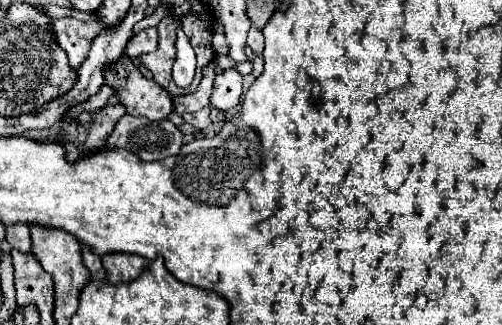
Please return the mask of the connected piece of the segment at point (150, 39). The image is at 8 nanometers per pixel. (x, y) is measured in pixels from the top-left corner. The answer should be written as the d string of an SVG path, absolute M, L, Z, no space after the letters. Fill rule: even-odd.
M151 27L151 29L145 29L141 33L137 33L129 45L127 45L127 55L141 55L141 53L147 53L147 51L153 51L157 47L157 29Z

